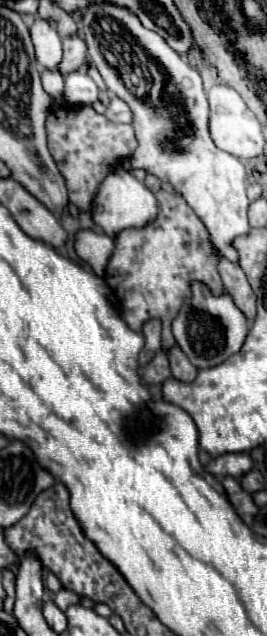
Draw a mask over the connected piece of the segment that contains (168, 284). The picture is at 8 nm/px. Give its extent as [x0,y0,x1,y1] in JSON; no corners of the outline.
[104,192,222,352]

